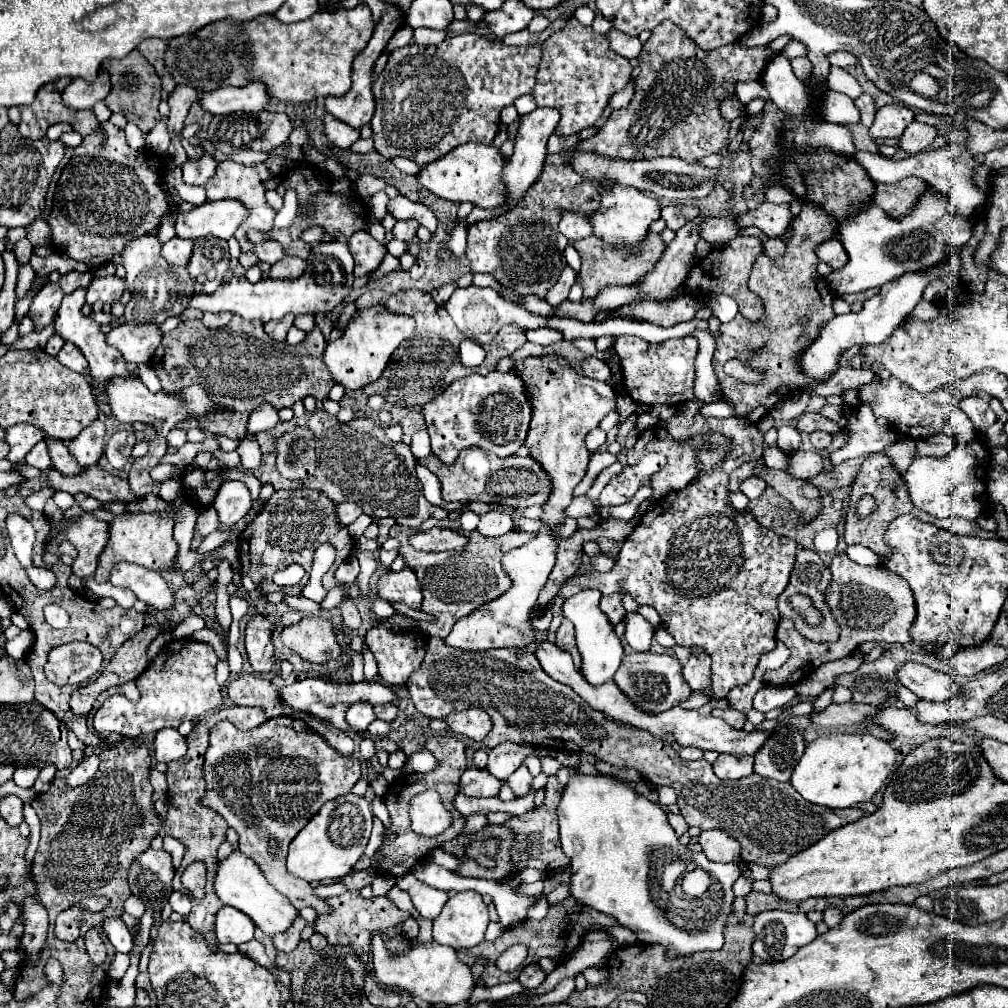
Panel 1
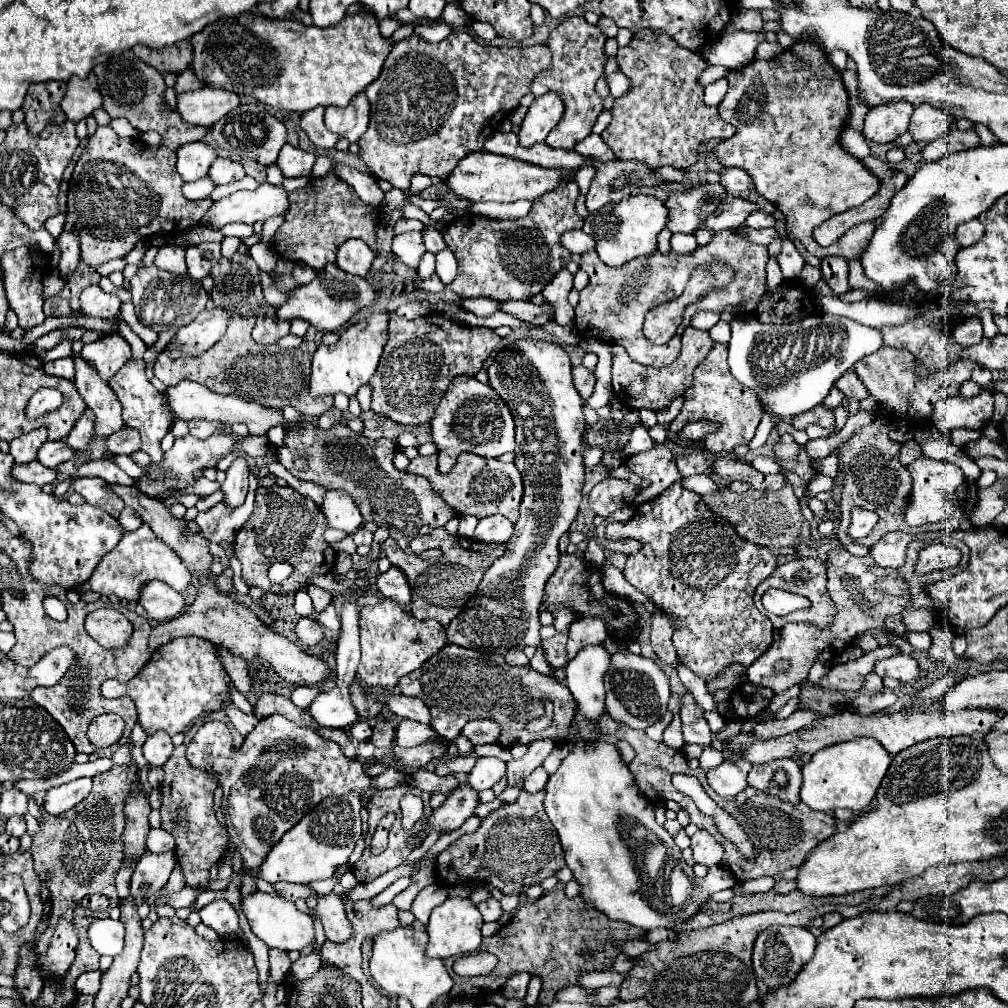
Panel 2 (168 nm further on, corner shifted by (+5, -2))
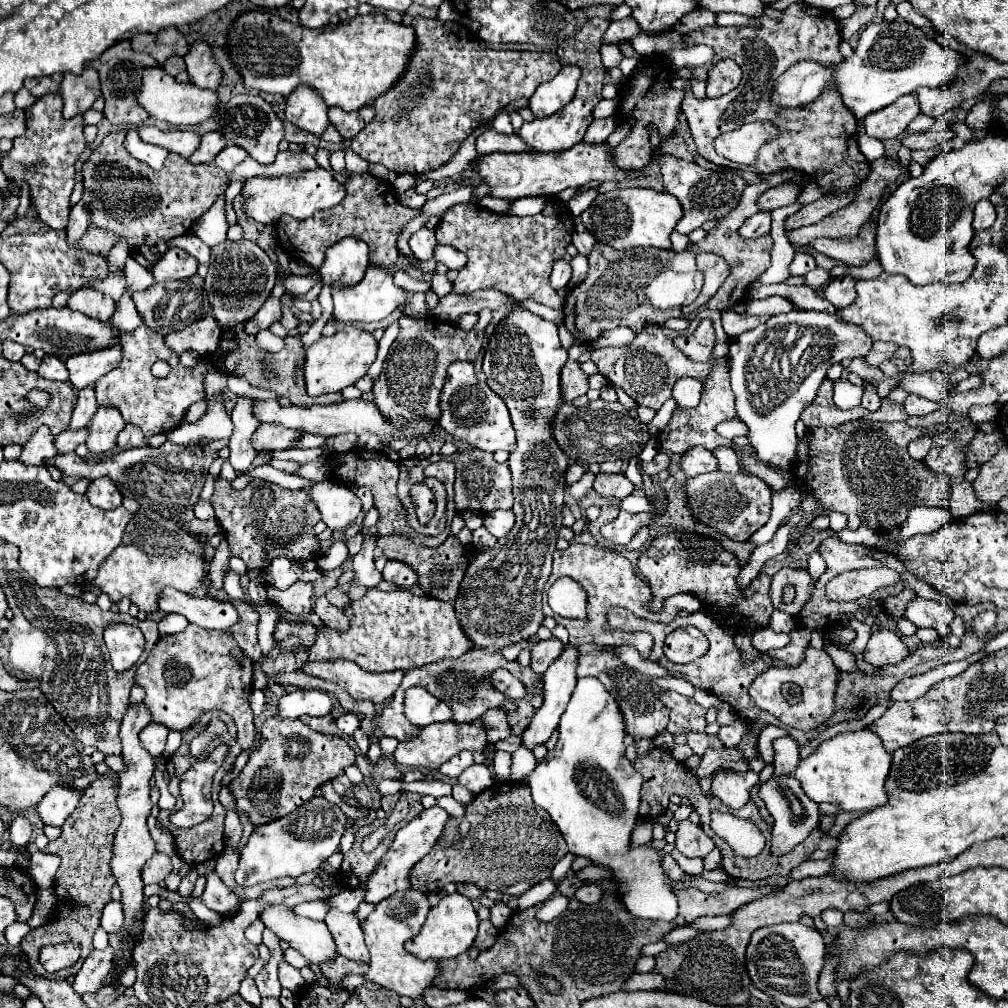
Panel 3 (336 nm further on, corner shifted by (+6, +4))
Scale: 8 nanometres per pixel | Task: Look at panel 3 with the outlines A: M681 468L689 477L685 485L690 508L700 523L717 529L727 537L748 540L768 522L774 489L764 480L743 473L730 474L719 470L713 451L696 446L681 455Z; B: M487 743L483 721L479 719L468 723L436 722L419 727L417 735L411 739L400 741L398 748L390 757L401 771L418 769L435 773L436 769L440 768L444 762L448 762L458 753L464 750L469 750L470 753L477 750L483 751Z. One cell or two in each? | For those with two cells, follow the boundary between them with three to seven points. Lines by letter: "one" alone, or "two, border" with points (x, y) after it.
A: two, border (718, 470), (715, 469), (689, 477)
B: one

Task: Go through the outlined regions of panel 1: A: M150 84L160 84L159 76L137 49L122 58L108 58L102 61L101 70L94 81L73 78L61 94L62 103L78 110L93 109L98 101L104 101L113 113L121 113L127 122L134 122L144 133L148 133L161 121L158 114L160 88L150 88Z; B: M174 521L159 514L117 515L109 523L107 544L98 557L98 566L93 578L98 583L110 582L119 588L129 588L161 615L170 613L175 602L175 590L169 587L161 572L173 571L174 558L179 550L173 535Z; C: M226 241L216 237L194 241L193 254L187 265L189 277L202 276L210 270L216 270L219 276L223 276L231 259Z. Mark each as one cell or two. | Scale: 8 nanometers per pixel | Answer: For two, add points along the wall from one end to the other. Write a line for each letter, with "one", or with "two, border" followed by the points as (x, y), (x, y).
A: two, border (101, 69), (103, 68), (109, 74), (111, 83), (111, 87), (103, 100)
B: two, border (160, 572), (150, 567), (121, 560), (112, 567), (109, 572), (109, 580)
C: one

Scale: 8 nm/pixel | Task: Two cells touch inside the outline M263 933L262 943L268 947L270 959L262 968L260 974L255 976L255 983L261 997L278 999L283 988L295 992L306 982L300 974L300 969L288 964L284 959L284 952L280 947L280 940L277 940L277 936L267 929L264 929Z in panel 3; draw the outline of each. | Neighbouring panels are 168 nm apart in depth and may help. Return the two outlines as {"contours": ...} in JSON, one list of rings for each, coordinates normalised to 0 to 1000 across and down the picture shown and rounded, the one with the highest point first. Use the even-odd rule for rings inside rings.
{"contours":[[[[262,922],[260,936],[268,943],[268,951],[263,956],[258,966],[253,968],[253,975],[258,983],[259,989],[277,990],[281,981],[277,971],[277,958],[281,954],[282,944],[278,939],[278,933],[269,923]]],[[[281,952],[277,958],[277,971],[280,980],[285,980],[291,984],[304,976],[303,971],[298,966],[298,961],[286,956],[284,952]]]]}

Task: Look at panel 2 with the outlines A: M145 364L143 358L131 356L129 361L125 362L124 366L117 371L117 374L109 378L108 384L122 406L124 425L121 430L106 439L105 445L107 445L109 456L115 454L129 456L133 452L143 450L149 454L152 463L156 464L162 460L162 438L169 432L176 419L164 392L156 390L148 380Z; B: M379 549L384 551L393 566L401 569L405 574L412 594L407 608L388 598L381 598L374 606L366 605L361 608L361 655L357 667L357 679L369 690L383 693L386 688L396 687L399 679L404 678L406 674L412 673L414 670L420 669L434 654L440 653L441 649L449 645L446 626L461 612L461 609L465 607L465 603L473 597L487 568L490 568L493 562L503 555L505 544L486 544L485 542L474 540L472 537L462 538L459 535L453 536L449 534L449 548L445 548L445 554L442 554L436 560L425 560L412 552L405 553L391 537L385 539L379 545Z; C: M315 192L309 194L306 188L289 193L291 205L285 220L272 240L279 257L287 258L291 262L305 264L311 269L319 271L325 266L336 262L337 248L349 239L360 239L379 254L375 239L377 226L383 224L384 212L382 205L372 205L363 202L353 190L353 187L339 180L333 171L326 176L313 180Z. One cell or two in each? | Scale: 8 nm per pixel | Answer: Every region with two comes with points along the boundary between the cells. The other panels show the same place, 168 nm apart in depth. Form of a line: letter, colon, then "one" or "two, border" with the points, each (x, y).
A: two, border (123, 425), (128, 425), (137, 431), (141, 439), (142, 449)
B: two, border (407, 608), (417, 618), (436, 619), (445, 627)
C: one

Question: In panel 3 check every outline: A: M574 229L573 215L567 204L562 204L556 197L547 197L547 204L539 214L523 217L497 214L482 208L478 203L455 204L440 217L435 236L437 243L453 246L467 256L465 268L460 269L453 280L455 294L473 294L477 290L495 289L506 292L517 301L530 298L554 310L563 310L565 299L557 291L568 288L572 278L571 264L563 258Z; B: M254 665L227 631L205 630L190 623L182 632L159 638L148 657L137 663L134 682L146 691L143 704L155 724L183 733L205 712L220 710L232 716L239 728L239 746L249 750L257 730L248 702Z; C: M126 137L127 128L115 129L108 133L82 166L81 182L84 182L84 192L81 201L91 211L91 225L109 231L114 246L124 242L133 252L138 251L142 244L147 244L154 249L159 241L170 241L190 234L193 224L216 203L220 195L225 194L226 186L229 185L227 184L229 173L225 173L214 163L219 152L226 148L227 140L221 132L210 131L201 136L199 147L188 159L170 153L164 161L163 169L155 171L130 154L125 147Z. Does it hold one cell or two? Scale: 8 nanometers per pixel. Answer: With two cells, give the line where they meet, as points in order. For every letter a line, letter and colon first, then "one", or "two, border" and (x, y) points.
A: two, border (562, 259), (559, 258), (552, 264), (549, 276), (549, 283), (557, 290)
B: one
C: two, border (187, 161), (194, 164), (213, 163)

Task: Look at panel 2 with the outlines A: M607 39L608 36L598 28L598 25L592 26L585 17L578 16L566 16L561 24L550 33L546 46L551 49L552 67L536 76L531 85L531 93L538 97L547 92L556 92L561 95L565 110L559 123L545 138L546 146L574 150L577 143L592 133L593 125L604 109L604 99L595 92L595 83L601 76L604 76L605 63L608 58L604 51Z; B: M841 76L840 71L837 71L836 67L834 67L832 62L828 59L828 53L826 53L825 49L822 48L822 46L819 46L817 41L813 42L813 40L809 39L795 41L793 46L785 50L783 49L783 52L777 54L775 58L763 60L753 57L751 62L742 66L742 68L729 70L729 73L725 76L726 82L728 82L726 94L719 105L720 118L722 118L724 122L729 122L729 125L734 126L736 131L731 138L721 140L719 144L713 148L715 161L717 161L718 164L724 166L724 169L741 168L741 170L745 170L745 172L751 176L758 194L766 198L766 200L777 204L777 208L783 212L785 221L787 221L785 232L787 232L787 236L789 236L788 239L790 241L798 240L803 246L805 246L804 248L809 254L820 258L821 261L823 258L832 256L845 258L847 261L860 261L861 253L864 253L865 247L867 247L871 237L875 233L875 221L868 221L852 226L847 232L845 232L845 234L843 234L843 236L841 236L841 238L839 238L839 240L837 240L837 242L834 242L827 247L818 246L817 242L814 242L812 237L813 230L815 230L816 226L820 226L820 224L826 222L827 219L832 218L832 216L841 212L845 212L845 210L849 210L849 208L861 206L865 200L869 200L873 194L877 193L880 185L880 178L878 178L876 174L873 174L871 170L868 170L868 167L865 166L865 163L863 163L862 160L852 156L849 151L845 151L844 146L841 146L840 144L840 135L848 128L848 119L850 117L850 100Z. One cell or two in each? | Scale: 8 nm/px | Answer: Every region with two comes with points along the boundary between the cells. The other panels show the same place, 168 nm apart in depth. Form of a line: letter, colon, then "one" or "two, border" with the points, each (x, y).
A: one
B: one

